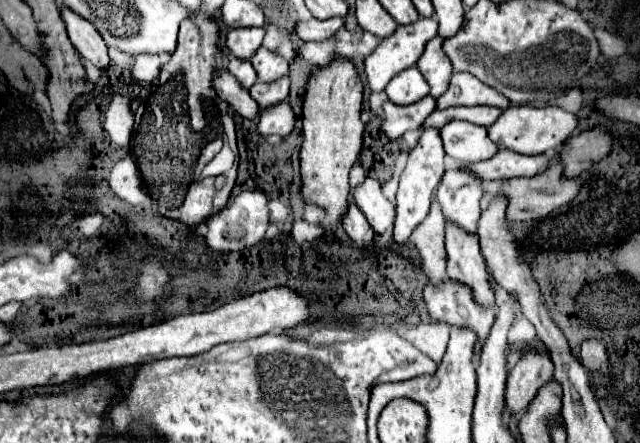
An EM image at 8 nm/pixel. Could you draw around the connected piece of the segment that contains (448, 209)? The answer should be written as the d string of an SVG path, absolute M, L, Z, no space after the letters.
M455 167L443 175L437 189L437 201L441 205L445 221L461 227L463 231L475 235L481 217L481 197L483 189L477 179L467 175L467 171Z

